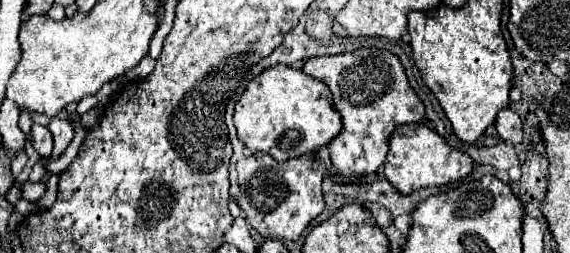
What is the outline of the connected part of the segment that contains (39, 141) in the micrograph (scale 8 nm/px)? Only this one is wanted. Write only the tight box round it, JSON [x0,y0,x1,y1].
[32,124,52,156]

